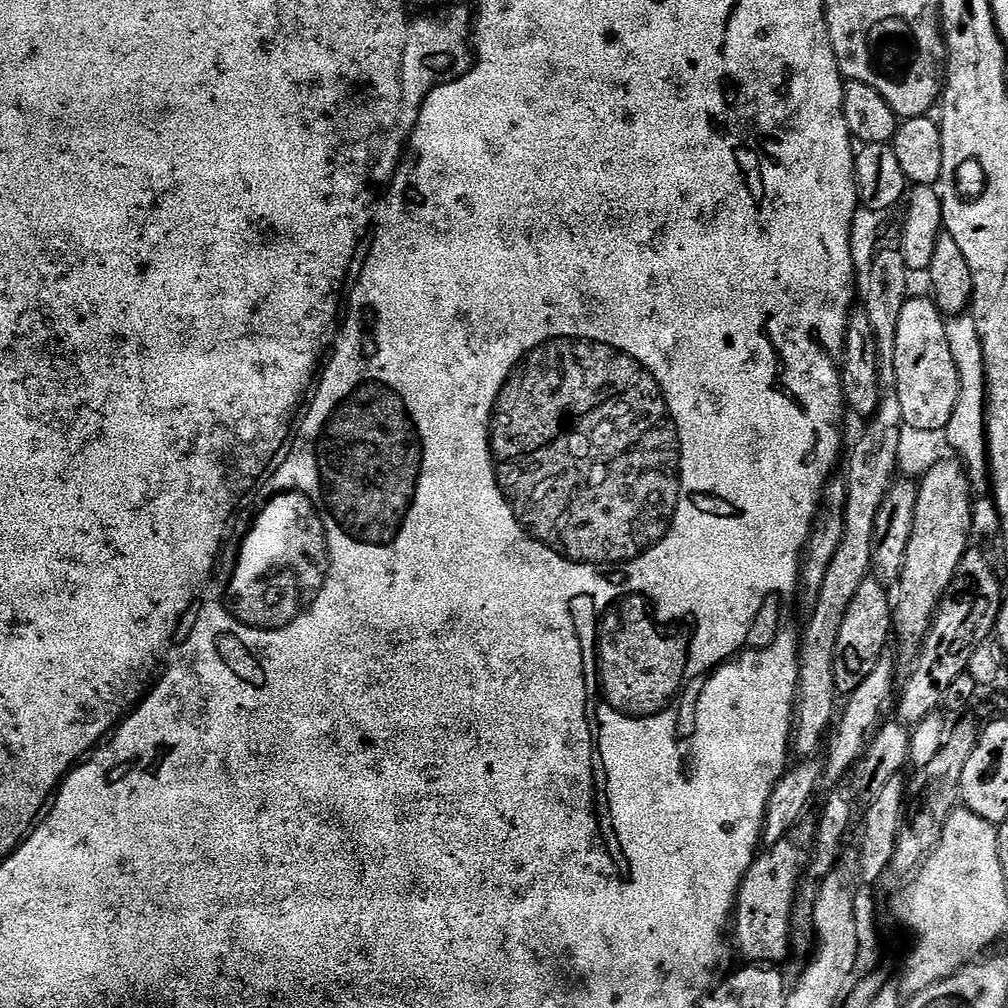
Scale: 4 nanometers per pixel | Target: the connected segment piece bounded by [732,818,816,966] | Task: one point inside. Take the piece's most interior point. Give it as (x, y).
(763, 922)

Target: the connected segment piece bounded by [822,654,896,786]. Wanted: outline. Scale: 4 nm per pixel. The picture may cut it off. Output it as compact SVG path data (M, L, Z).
M885 654L878 662L878 666L874 666L874 670L870 670L870 678L866 678L866 682L862 682L862 686L858 686L858 690L847 693L845 700L848 701L845 704L843 701L842 711L826 740L828 757L823 757L822 760L822 772L827 783L829 780L829 785L839 785L843 781L840 779L844 775L847 777L859 763L861 757L865 755L869 741L881 723L882 717L880 715L883 714L888 699L893 699L892 683L895 680L896 664L891 660L891 655Z

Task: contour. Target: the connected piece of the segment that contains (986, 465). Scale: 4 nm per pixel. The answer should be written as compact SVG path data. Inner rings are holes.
M970 314L953 317L947 321L947 341L959 372L958 403L944 431L944 438L958 452L963 462L973 495L988 496L991 493L990 461L987 450L987 380L985 378L985 354L977 322Z

